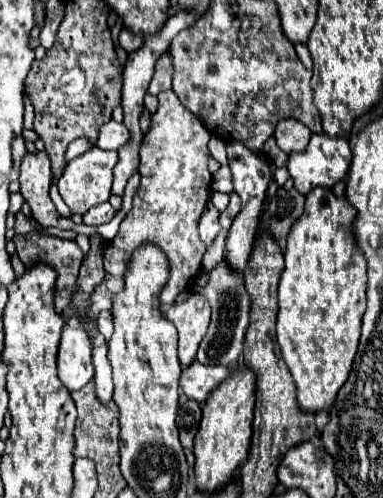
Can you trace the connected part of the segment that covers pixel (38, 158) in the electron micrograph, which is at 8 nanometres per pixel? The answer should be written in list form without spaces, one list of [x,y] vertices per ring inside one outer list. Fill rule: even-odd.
[[[45,151],[27,153],[19,167],[19,193],[29,203],[33,217],[43,227],[73,229],[75,223],[67,217],[61,217],[49,197],[51,185],[51,163]]]

